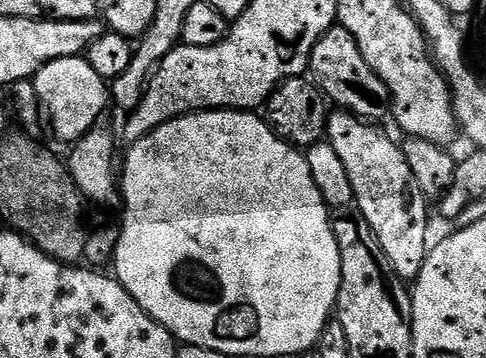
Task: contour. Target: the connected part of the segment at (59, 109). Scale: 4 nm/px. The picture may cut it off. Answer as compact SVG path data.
M80 55L63 57L43 65L35 76L38 97L44 114L49 115L53 131L67 145L73 145L93 127L98 126L101 114L111 103L111 87L95 69L91 69L88 58Z

